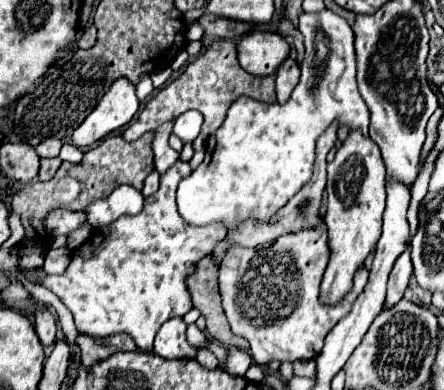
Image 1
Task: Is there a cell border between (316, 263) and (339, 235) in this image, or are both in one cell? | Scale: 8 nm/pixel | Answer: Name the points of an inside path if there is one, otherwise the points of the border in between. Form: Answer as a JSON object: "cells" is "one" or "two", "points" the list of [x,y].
{"cells":"two","points":[[324,221],[327,225],[331,255],[329,256],[329,263],[320,285],[321,302],[336,306],[352,289],[354,273],[361,264],[364,264]]}

